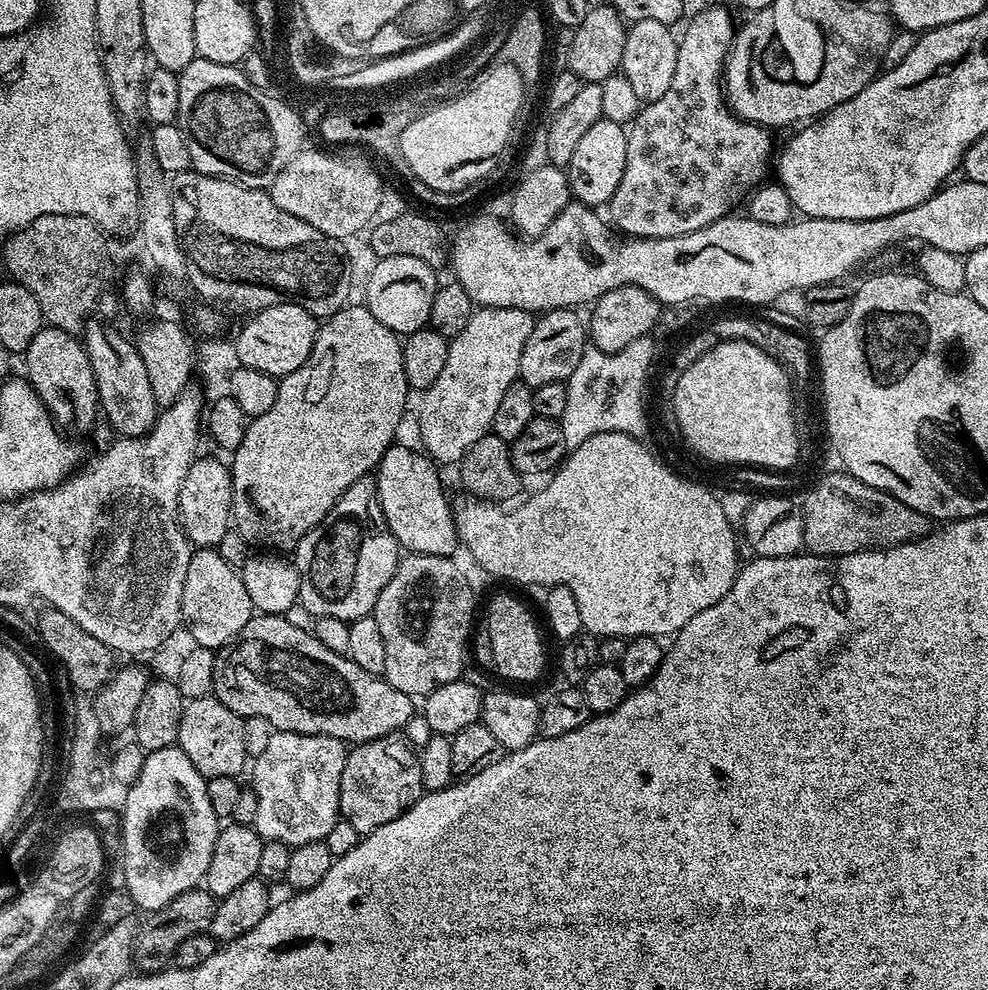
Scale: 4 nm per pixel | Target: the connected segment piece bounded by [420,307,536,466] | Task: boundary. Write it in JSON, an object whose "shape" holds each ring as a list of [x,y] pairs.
{"shape":[[[477,307],[464,329],[449,339],[446,367],[442,369],[442,374],[438,374],[434,386],[423,389],[424,401],[420,404],[420,440],[424,443],[423,451],[431,456],[433,461],[441,465],[459,465],[466,450],[470,450],[470,446],[474,446],[478,438],[489,435],[502,397],[512,384],[517,383],[522,362],[522,346],[526,338],[530,338],[530,330],[534,330],[535,325],[533,313],[526,310]]]}

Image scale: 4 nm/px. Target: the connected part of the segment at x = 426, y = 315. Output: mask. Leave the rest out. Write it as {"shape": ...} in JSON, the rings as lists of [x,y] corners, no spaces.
{"shape":[[[385,256],[375,261],[368,285],[364,288],[363,303],[390,331],[397,334],[417,332],[430,318],[430,306],[438,287],[437,273],[426,262],[405,256]]]}

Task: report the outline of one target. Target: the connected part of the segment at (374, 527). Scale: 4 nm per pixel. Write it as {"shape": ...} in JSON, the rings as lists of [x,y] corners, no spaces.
{"shape":[[[375,475],[358,478],[358,482],[338,498],[330,514],[296,543],[294,565],[300,576],[298,600],[313,618],[329,616],[332,620],[351,622],[370,616],[378,594],[382,594],[386,582],[394,578],[401,555],[401,546],[382,514]]]}

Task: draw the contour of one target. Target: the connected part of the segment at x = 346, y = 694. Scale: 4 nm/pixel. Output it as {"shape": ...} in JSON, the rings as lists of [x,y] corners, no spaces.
{"shape":[[[254,615],[252,620],[248,621],[245,628],[240,632],[240,636],[232,641],[227,650],[216,652],[214,686],[212,687],[216,699],[222,702],[222,706],[230,706],[230,710],[234,710],[234,714],[238,714],[241,718],[253,716],[256,720],[265,720],[270,726],[269,729],[278,732],[310,734],[311,736],[329,736],[330,738],[343,740],[345,745],[348,746],[365,744],[383,736],[399,733],[407,720],[414,714],[414,708],[412,708],[412,704],[414,704],[413,697],[402,694],[402,690],[394,690],[394,686],[390,686],[387,680],[362,670],[362,666],[358,666],[358,662],[349,660],[343,651],[335,652],[330,645],[323,644],[318,637],[311,636],[310,633],[312,632],[307,627],[299,628],[298,626],[292,626],[283,615]]]}

